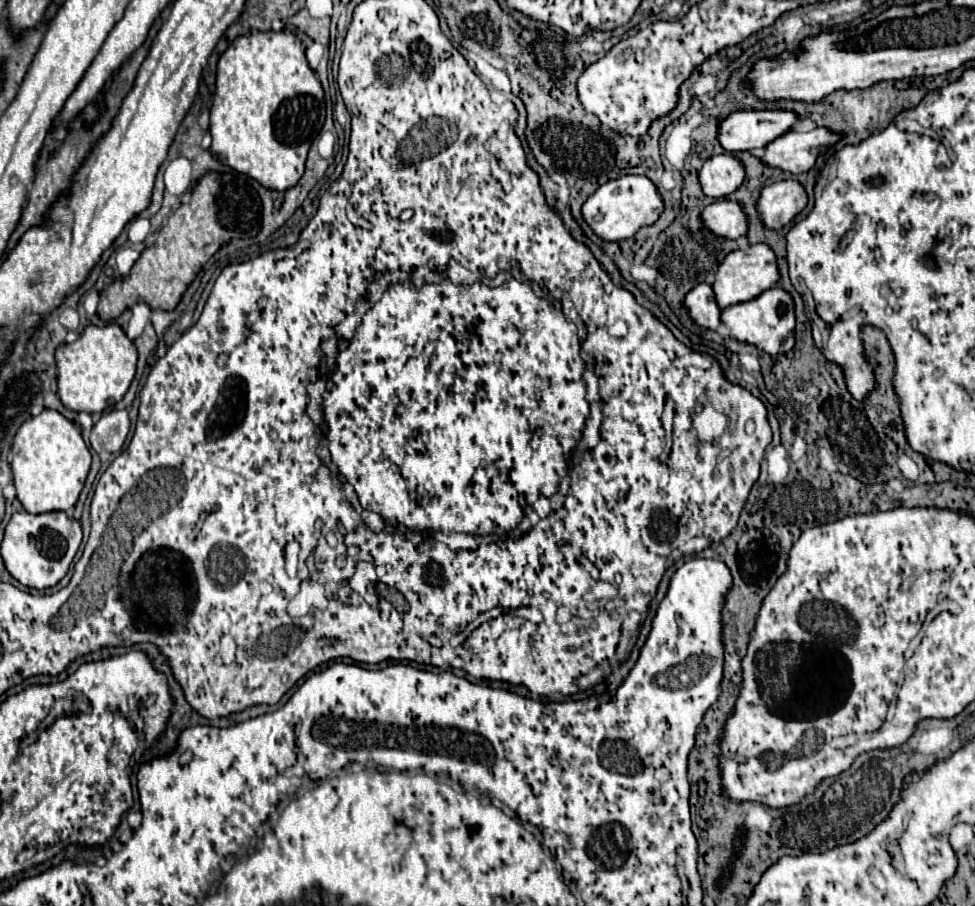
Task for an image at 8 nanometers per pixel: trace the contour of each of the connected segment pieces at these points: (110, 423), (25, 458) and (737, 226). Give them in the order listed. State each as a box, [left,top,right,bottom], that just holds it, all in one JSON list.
[[91,410,129,452],[13,410,91,514],[703,200,749,238]]

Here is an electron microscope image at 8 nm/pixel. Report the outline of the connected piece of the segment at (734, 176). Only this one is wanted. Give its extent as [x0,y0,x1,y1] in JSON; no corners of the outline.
[699,152,747,198]

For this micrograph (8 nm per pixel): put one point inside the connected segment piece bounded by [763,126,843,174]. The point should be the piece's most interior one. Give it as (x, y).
(795, 152)

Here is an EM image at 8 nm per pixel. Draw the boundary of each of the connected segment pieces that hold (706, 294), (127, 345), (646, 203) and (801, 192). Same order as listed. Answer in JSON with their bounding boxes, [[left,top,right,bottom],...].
[[685,282,721,330],[55,322,137,414],[583,174,665,240],[757,180,807,230]]

